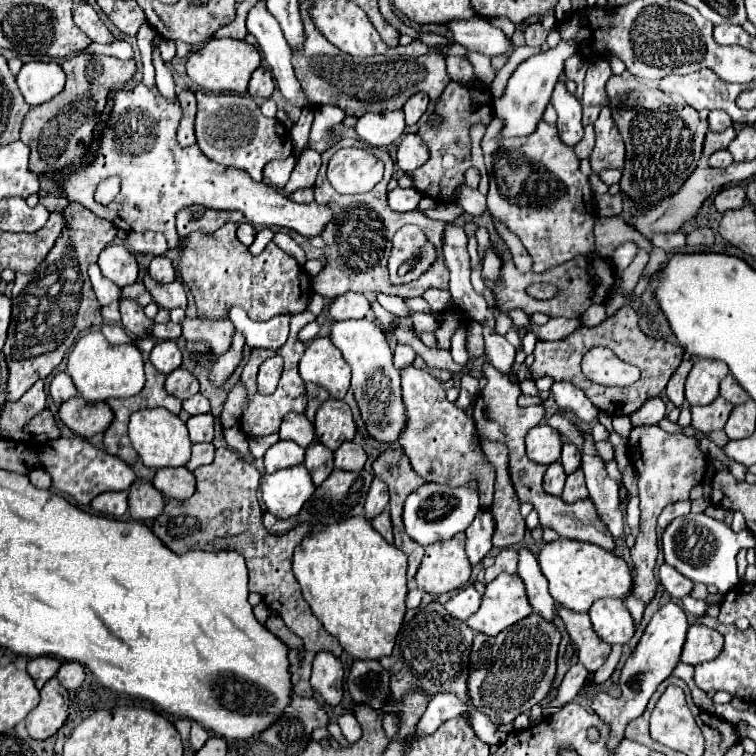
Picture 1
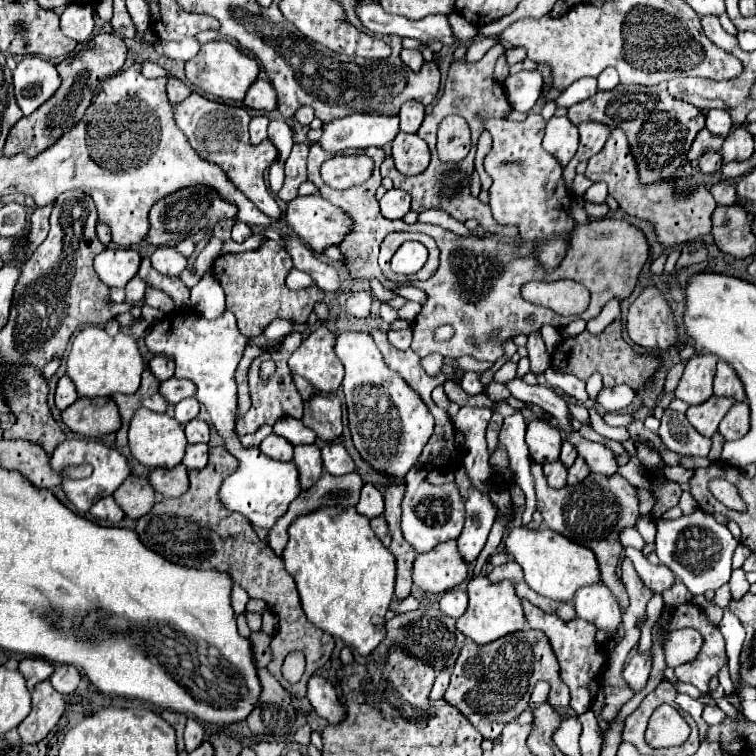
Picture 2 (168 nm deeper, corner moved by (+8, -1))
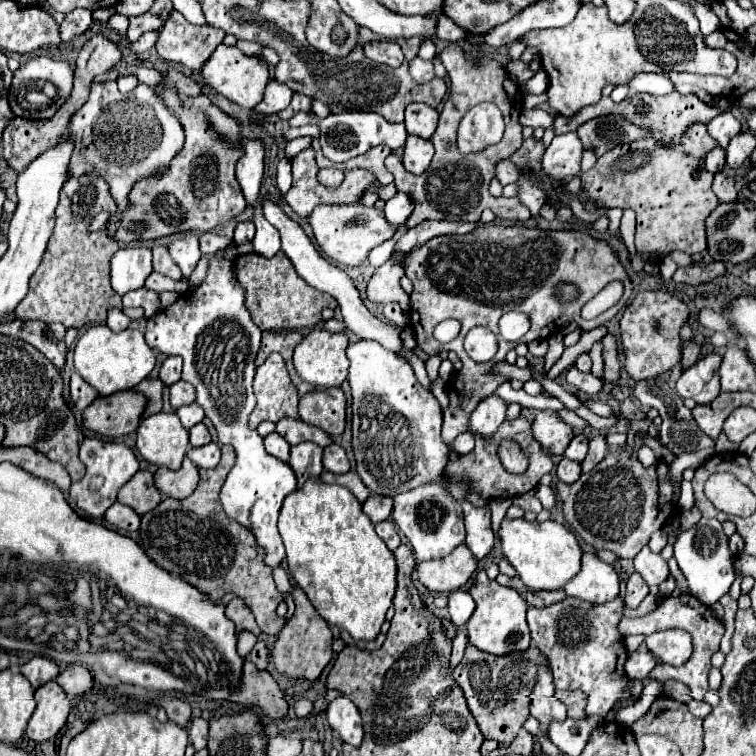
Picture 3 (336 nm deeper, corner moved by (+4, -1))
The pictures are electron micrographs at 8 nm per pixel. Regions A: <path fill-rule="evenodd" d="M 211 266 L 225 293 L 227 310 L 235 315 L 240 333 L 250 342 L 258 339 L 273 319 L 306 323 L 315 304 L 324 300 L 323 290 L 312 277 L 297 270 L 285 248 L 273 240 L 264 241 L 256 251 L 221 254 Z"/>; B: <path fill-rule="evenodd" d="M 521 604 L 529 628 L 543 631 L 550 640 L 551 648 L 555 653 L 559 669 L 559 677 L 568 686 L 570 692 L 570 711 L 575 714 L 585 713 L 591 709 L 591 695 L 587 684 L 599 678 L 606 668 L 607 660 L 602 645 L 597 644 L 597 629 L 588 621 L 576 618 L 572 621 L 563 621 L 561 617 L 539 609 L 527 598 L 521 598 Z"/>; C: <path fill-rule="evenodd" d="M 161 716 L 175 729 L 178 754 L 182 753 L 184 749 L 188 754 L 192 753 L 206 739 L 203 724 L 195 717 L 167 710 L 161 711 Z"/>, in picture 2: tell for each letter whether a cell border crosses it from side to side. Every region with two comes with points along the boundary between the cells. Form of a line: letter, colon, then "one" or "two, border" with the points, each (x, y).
A: two, border (293, 266), (285, 277), (285, 284), (287, 286), (294, 290), (316, 286)
B: one
C: two, border (188, 717), (182, 731), (182, 740), (185, 748)

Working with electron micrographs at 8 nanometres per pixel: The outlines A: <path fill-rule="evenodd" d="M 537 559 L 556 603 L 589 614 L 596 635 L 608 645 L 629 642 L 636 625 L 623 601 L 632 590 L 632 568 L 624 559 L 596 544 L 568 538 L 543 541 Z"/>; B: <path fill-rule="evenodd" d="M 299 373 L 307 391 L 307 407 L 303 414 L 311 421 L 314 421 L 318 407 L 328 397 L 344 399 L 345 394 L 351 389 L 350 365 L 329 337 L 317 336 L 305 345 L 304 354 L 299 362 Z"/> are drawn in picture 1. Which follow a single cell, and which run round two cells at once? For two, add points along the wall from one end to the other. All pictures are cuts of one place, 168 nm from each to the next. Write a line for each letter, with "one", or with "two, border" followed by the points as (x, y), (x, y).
A: two, border (622, 599), (620, 597), (599, 597), (589, 607), (587, 612)
B: two, border (305, 383), (308, 381), (317, 383), (329, 396)

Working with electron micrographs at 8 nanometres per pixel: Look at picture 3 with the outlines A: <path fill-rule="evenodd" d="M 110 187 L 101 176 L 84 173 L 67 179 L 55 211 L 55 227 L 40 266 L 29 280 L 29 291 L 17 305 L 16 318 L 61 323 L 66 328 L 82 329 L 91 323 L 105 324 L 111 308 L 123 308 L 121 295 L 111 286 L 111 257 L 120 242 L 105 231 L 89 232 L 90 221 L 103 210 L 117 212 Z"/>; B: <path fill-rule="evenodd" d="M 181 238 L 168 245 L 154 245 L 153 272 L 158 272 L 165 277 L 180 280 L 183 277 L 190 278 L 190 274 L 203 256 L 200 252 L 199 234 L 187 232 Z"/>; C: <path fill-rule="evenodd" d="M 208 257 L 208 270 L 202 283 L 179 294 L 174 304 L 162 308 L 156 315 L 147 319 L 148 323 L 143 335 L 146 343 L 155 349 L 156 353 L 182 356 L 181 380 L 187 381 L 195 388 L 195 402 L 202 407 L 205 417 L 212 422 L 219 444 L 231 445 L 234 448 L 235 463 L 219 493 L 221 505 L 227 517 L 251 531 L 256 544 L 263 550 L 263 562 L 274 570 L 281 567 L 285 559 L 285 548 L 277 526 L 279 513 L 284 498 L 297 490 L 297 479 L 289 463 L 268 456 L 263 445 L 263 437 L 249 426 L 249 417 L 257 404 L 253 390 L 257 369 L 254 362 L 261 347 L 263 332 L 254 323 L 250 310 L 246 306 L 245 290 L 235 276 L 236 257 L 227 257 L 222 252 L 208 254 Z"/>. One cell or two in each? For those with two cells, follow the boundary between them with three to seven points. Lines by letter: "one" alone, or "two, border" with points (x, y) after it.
A: one
B: two, border (169, 246), (168, 252), (171, 259), (180, 269), (183, 276)
C: one

